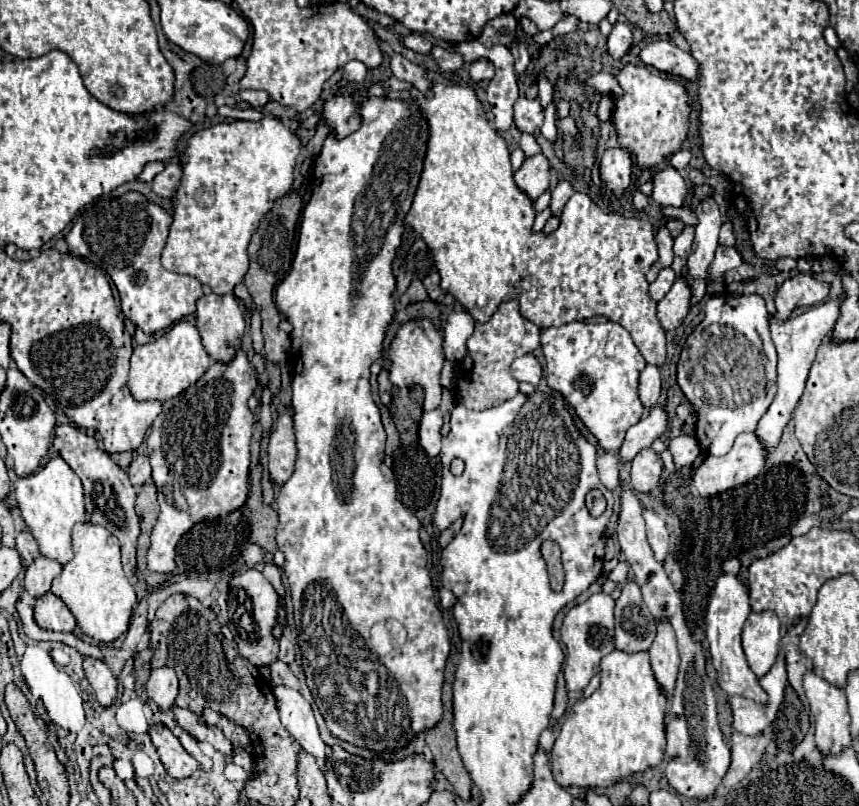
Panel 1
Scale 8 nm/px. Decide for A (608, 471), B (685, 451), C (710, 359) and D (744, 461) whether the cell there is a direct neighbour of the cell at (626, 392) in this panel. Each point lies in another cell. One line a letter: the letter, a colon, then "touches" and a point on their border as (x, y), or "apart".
A: touches (610, 452)
B: apart
C: apart
D: apart

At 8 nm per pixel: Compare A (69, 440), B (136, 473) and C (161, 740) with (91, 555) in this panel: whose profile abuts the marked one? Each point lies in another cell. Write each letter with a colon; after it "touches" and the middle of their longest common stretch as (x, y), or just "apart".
A: touches (119, 545)
B: apart
C: apart

